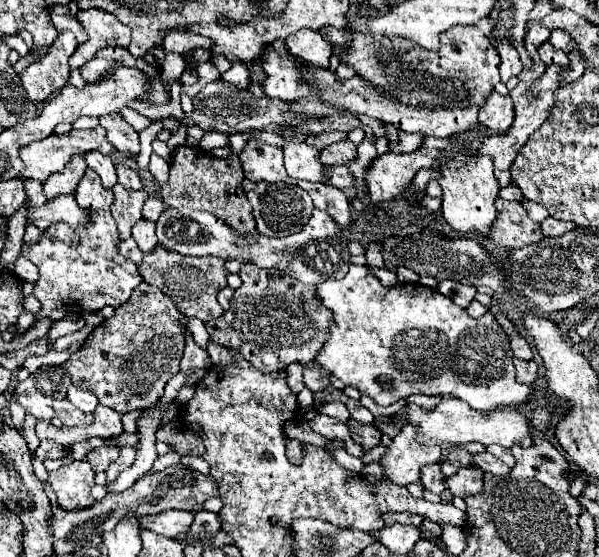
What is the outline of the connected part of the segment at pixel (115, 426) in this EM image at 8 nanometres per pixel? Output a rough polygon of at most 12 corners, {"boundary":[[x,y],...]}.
{"boundary":[[99,404],[87,438],[123,434],[121,414]]}

